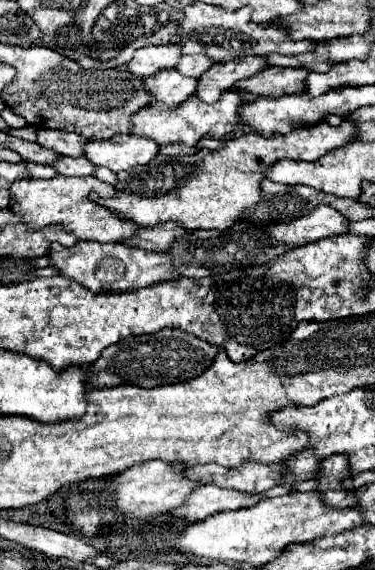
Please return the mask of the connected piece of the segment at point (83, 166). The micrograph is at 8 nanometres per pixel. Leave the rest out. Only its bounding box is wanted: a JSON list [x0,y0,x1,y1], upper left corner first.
[53,156,95,176]

